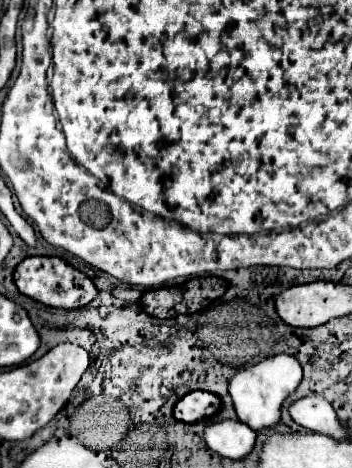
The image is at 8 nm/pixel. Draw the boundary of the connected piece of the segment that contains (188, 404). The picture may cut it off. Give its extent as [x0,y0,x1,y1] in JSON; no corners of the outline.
[173,390,221,424]

